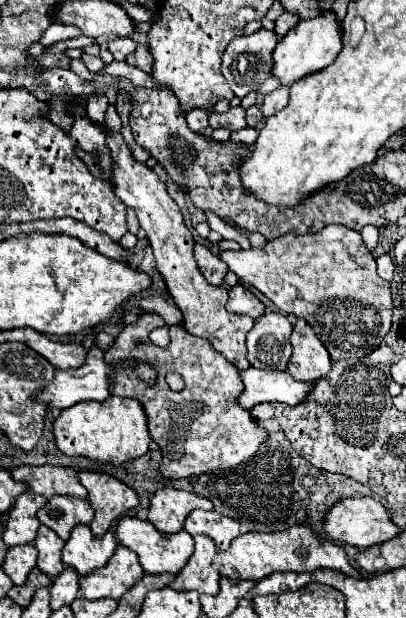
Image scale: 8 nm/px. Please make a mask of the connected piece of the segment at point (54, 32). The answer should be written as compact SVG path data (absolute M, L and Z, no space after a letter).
M55 22L53 26L49 26L49 28L43 32L43 40L39 40L39 42L41 42L43 46L47 46L47 44L53 44L53 42L59 42L59 40L77 38L77 36L81 36L81 34L83 34L83 32L81 32L77 26Z

